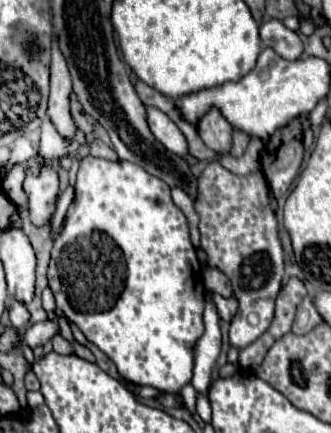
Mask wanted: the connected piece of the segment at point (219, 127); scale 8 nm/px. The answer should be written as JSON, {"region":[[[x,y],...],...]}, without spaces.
{"region":[[[212,109],[208,115],[204,115],[198,123],[198,133],[204,139],[204,143],[214,151],[228,151],[232,145],[232,127],[230,123],[220,115],[220,111]]]}

